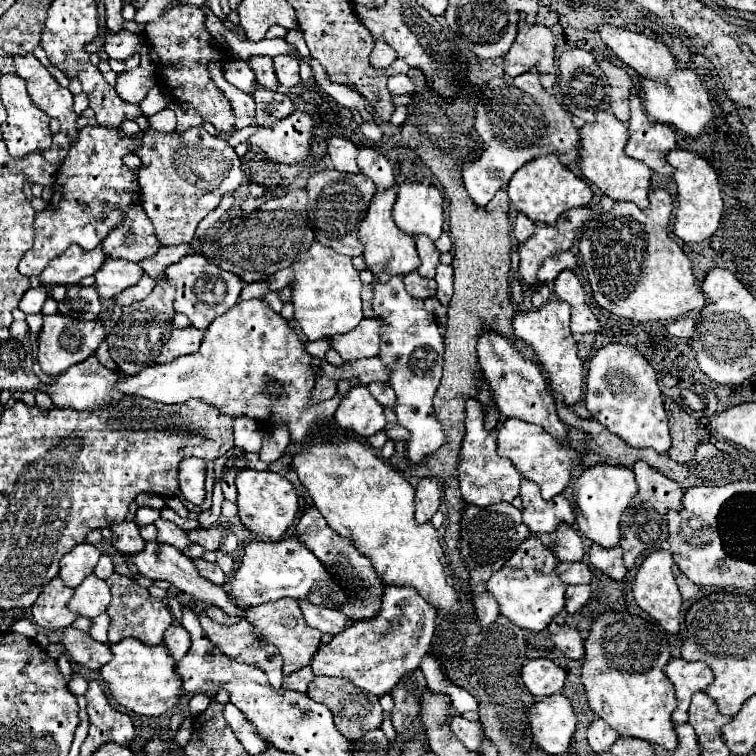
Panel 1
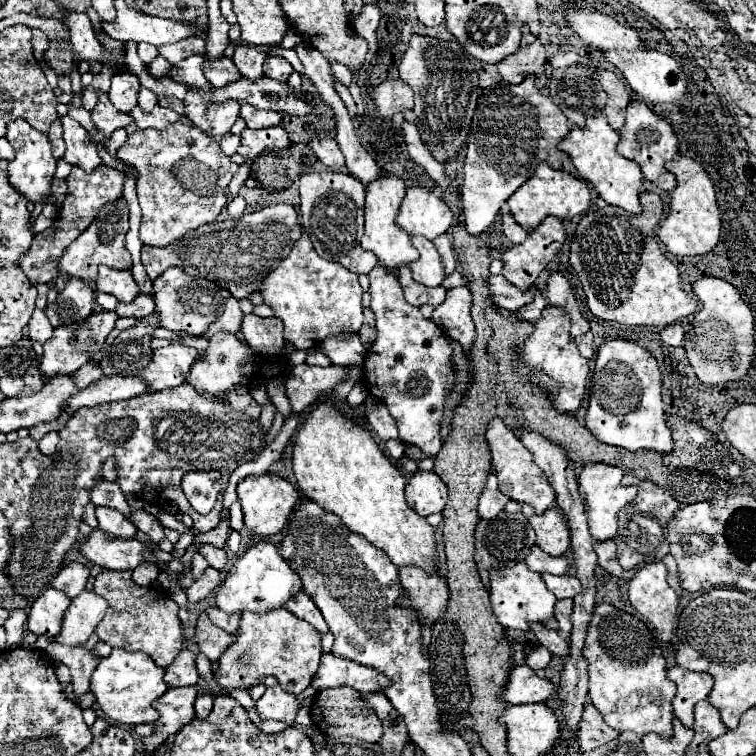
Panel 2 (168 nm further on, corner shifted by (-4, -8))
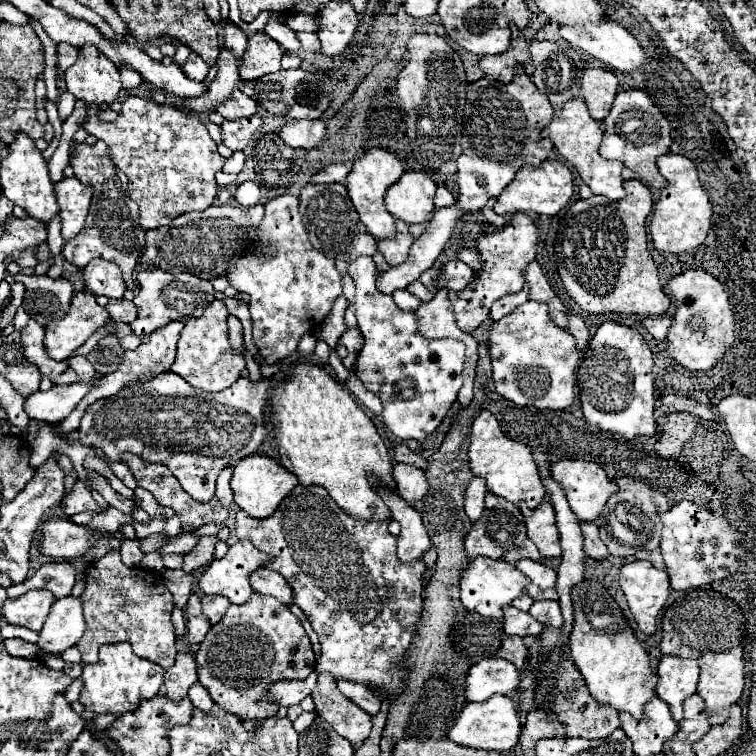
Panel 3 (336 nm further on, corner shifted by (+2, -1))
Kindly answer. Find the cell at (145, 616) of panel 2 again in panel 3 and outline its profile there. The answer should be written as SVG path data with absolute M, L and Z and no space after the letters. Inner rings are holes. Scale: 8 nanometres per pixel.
M109 551L99 561L89 563L87 567L87 587L79 597L83 603L83 615L87 629L77 643L83 663L95 663L97 649L109 643L129 641L137 657L149 659L163 669L169 669L175 663L175 629L171 623L173 599L171 593L163 587L159 573L145 567L127 567L123 565L119 551Z

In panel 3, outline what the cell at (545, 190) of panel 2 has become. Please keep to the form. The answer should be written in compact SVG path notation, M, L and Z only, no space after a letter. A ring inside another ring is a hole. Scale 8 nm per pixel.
M543 161L539 167L525 165L517 171L515 179L503 189L497 197L495 211L499 215L515 215L515 213L537 213L537 215L557 215L573 197L573 175L561 161Z

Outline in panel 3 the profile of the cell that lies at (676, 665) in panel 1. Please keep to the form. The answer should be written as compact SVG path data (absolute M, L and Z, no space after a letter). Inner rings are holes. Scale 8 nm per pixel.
M665 655L661 657L659 665L657 665L657 685L655 685L655 693L669 705L671 709L671 717L675 721L683 719L683 701L695 693L697 689L697 679L699 679L699 665L693 659L681 659L675 655Z

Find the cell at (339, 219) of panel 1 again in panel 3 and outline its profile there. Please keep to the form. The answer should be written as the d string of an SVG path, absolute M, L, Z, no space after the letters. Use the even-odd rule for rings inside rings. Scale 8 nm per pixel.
M307 183L299 195L299 211L303 225L307 227L311 245L331 259L341 259L349 263L361 255L375 255L375 239L367 235L365 225L359 221L359 215L347 195L347 189L341 183L329 185L311 185Z

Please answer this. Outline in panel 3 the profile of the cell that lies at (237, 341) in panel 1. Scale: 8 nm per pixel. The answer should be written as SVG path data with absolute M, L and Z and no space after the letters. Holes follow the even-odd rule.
M95 381L89 383L73 383L67 387L53 385L49 391L35 391L29 395L23 403L23 411L29 415L29 419L45 421L45 423L59 423L59 419L65 419L83 399L83 395L93 387Z

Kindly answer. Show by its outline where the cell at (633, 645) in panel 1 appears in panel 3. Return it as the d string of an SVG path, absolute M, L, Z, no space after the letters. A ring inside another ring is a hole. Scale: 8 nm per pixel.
M583 579L573 587L571 597L575 613L573 631L569 635L569 655L583 673L591 695L595 695L601 705L627 711L635 719L641 719L645 703L655 697L657 681L657 675L649 667L645 649L629 629L615 599L597 581Z

